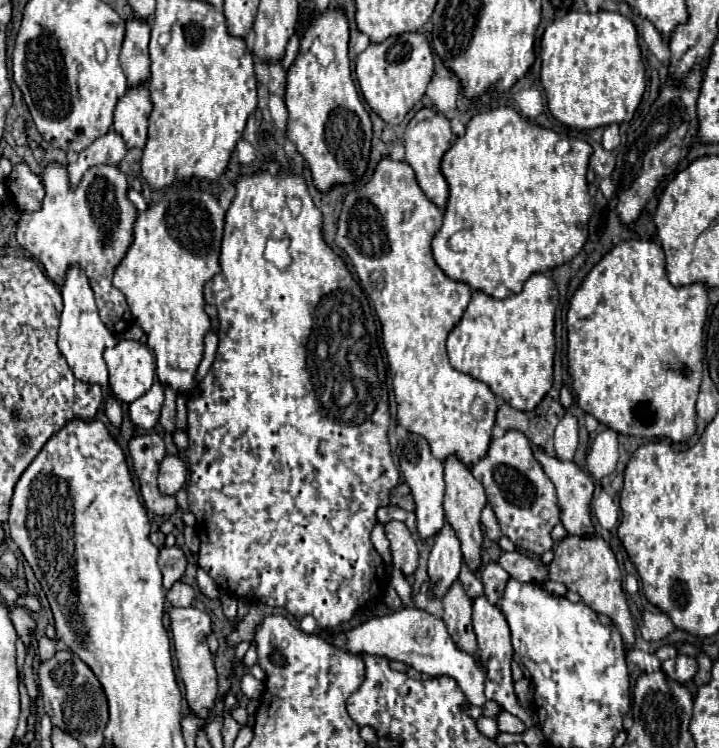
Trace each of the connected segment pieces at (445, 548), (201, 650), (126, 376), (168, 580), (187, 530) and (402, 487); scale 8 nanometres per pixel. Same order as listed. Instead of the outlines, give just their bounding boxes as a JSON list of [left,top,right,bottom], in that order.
[[429,524,463,598],[167,606,217,718],[103,340,155,404],[159,546,187,590],[183,525,200,553],[391,482,415,510]]

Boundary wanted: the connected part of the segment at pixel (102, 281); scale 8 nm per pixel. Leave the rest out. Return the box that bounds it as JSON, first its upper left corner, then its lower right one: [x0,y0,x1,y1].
[15,162,137,334]

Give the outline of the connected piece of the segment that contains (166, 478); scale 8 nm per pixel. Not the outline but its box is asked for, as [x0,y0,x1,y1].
[159,456,187,496]

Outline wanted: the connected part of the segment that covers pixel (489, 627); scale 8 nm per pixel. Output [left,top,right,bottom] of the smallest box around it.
[473,596,537,728]

